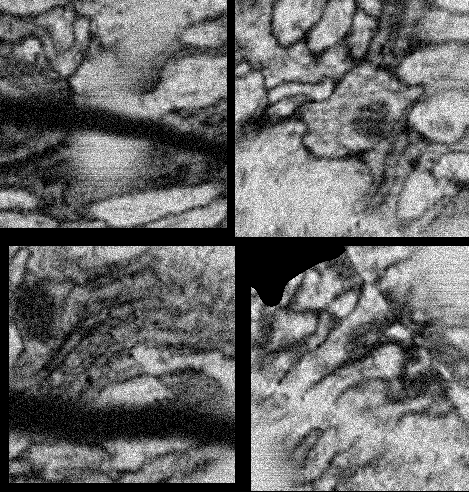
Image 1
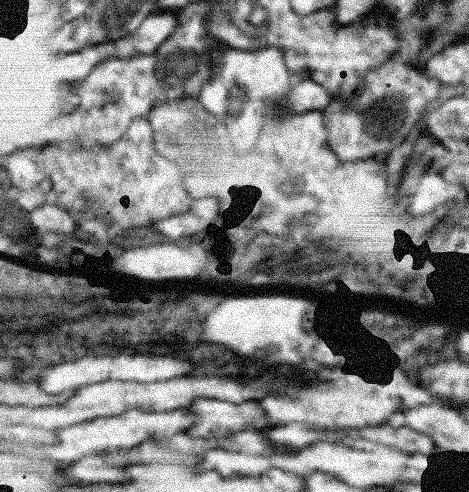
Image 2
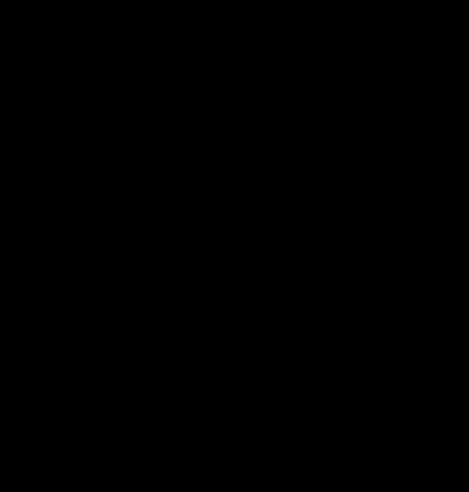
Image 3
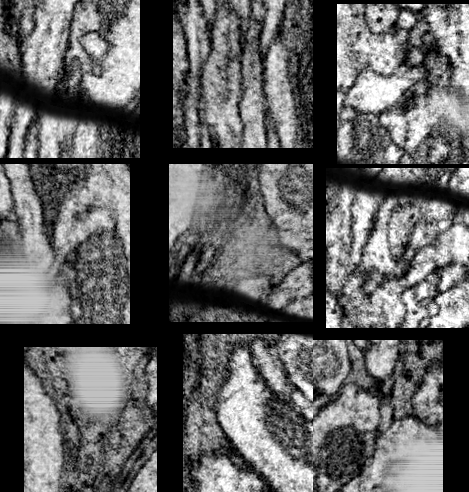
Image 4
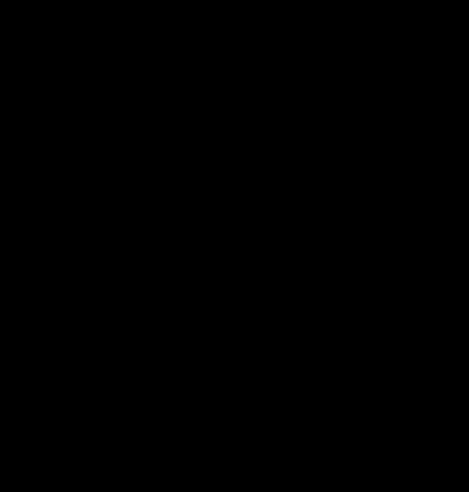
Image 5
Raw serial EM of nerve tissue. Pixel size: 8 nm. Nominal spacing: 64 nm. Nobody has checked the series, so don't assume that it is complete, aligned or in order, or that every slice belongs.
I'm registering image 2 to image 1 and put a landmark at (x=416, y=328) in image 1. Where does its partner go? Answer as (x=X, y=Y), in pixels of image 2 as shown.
(x=196, y=35)

